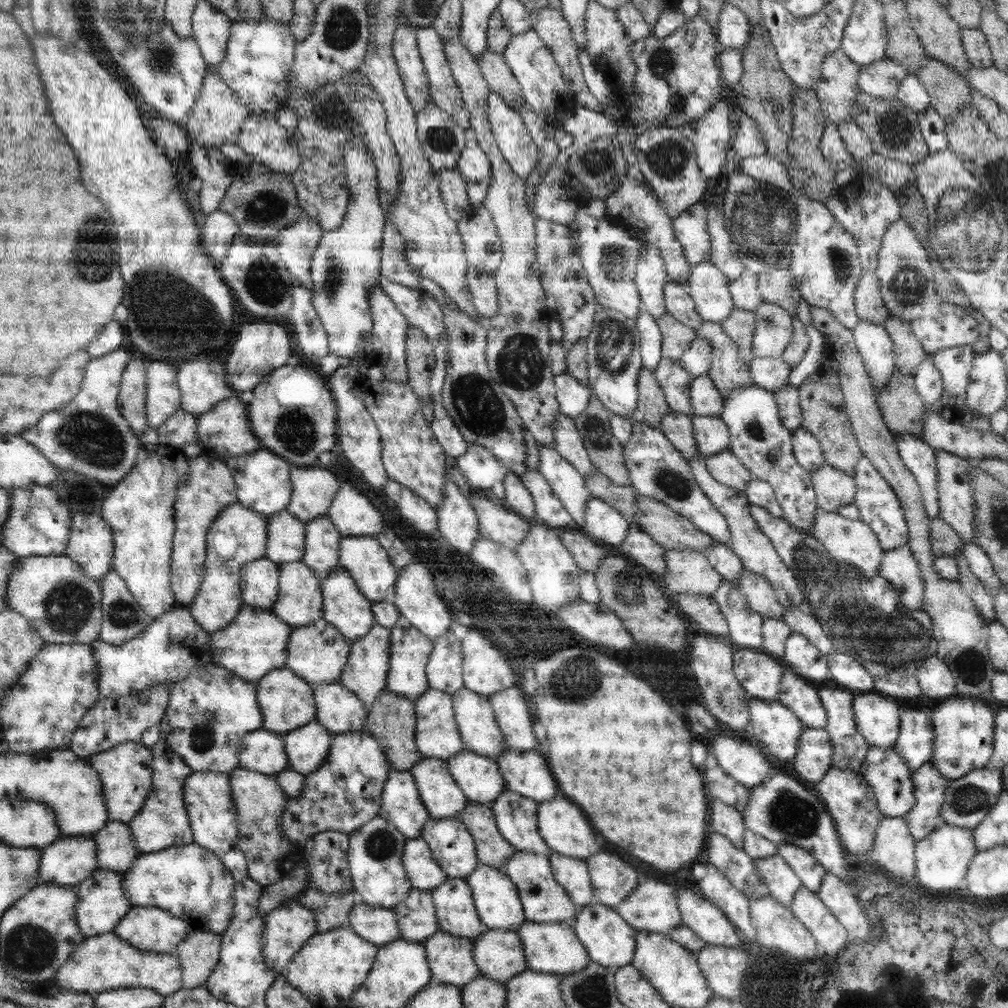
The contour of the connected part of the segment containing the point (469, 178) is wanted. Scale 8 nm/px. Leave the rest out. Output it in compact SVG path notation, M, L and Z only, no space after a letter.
M467 141L456 168L466 181L469 203L472 206L481 205L487 195L492 169L490 159L477 142Z

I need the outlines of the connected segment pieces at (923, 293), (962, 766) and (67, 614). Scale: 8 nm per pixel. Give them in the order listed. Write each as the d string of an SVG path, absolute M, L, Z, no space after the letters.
M898 219L886 229L877 260L876 277L888 313L910 324L926 353L978 341L978 323L966 307L945 301L937 293L939 281L934 278L927 252L904 219Z
M950 698L929 710L934 723L934 748L929 762L942 772L942 777L954 780L974 769L986 768L993 755L995 714L988 702L977 698Z
M60 556L19 557L5 596L8 609L24 616L47 644L90 645L101 634L101 583L82 573L74 560Z

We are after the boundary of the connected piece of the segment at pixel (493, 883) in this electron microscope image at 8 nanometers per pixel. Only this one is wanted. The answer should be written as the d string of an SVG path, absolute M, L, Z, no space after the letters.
M479 863L465 878L465 881L471 888L480 922L487 929L517 932L526 918L516 885L502 869L492 868L487 864Z

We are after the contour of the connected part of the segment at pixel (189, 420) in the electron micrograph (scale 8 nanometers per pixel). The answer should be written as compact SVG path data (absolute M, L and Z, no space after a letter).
M181 408L157 428L159 442L170 449L197 443L197 417Z

